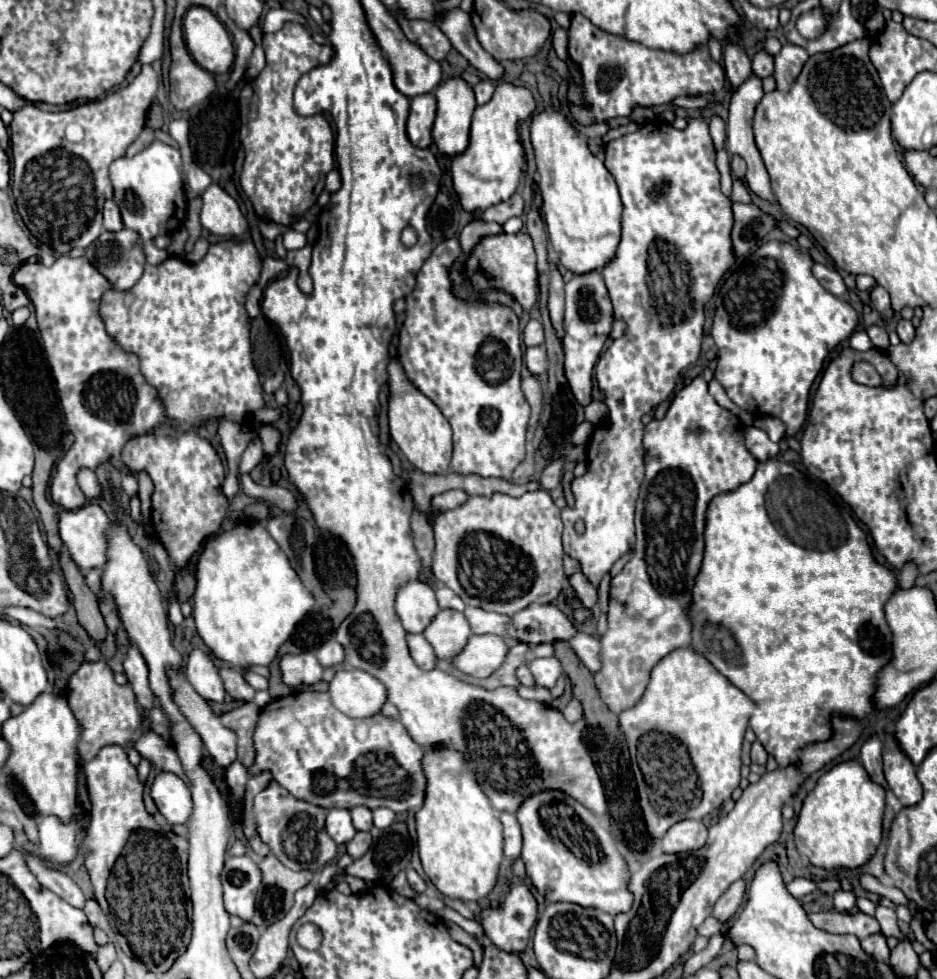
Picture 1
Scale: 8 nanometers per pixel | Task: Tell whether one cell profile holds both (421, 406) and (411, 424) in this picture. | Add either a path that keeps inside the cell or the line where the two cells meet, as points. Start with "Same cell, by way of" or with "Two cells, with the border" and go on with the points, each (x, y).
Same cell, by way of (429, 417)

